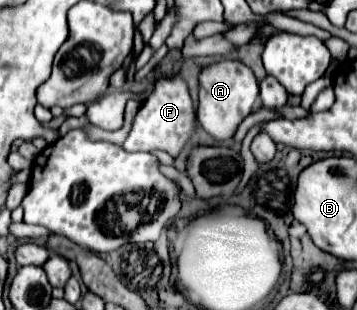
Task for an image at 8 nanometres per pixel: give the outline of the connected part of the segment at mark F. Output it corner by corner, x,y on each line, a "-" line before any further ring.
171,77
157,81
153,93
143,101
135,123
129,131
127,141
123,143
125,151
167,151
169,155
177,155
181,149
191,145
191,131
195,127
195,115
193,115
193,101
189,97
187,85
181,77

